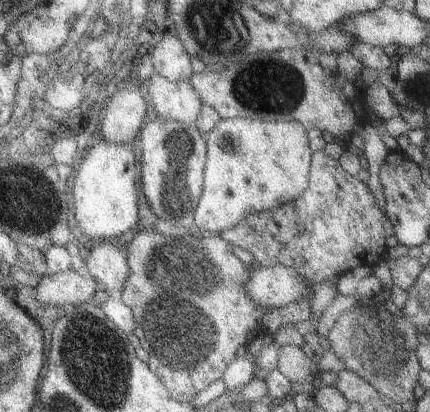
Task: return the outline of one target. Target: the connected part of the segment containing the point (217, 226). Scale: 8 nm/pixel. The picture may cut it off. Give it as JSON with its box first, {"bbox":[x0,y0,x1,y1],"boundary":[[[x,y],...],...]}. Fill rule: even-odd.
{"bbox":[193,119,311,235],"boundary":[[[220,119],[204,133],[203,139],[207,155],[202,188],[193,209],[193,231],[218,235],[235,227],[247,213],[279,207],[307,187],[311,151],[307,133],[298,121]]]}

